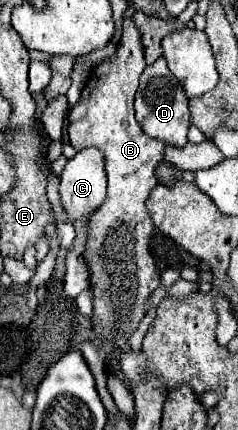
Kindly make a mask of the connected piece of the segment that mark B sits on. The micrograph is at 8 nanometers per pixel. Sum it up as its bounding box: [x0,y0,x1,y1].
[69,17,167,363]

